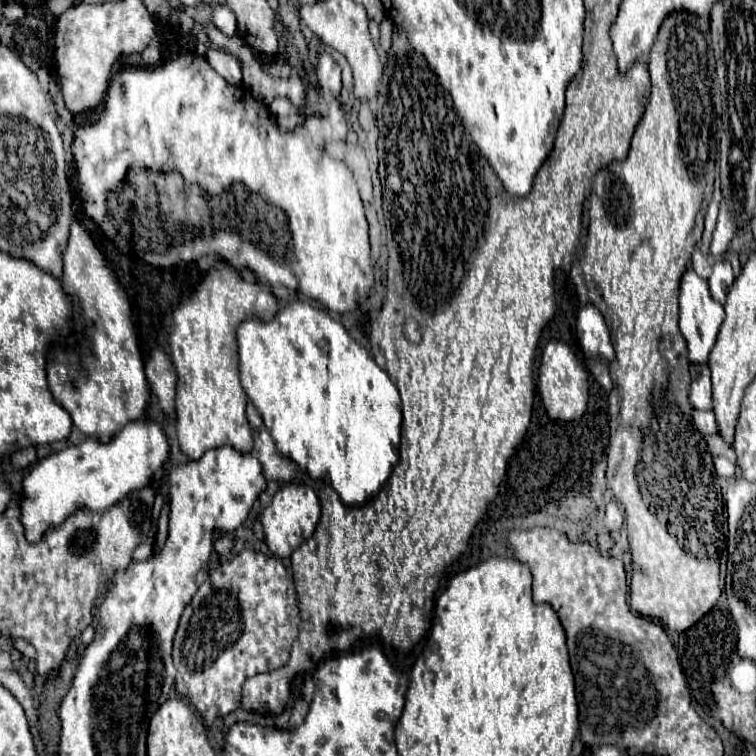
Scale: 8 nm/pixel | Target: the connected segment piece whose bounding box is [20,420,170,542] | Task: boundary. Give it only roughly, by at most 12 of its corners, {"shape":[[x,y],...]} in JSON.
{"shape":[[150,420],[88,438],[22,480],[26,538],[148,486],[170,440]]}

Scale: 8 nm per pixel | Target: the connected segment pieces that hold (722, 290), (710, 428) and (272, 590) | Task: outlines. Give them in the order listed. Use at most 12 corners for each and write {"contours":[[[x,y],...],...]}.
{"contours":[[[716,260],[710,274],[710,296],[724,304],[732,282],[730,262]],[[692,410],[694,426],[700,434],[716,434],[712,412]],[[242,550],[180,618],[176,690],[208,724],[288,662],[300,610],[276,556]]]}

